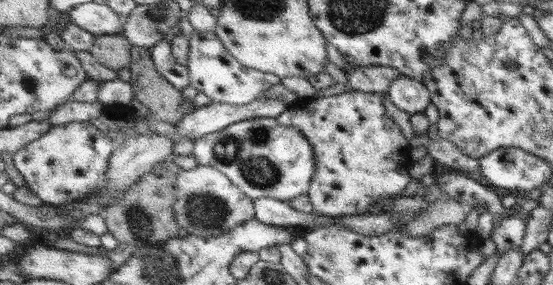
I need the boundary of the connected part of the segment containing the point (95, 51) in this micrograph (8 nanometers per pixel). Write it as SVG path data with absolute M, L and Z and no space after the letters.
M95 35L94 46L89 50L98 62L118 70L132 62L133 45L123 35Z

